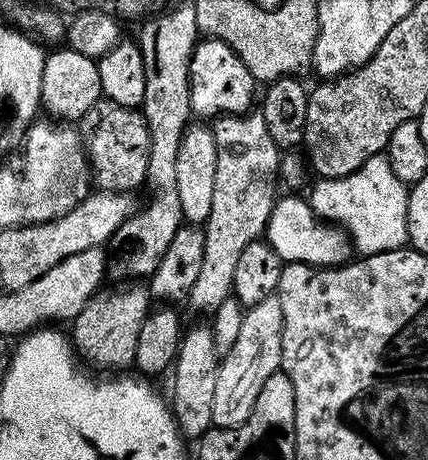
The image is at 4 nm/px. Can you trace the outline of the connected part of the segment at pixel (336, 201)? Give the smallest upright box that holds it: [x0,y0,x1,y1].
[307,154,408,254]

